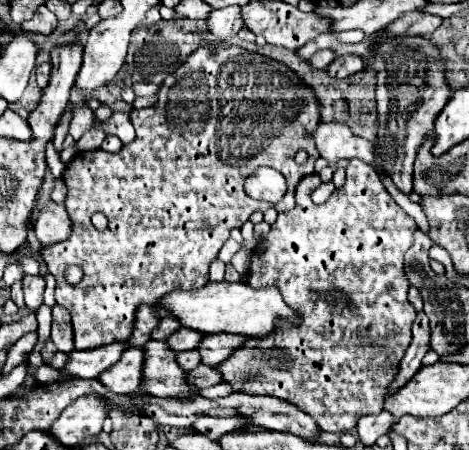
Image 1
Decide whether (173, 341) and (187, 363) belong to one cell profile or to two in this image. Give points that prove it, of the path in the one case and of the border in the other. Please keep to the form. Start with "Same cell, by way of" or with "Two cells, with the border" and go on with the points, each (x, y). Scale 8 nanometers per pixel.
Two cells, with the border (176, 353), (182, 351), (189, 351), (196, 348)

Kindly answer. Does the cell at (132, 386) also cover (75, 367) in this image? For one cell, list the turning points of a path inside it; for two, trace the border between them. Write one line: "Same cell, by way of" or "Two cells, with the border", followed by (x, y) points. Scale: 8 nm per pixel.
Two cells, with the border (98, 378), (102, 371), (118, 362), (122, 353), (127, 351), (127, 348)

